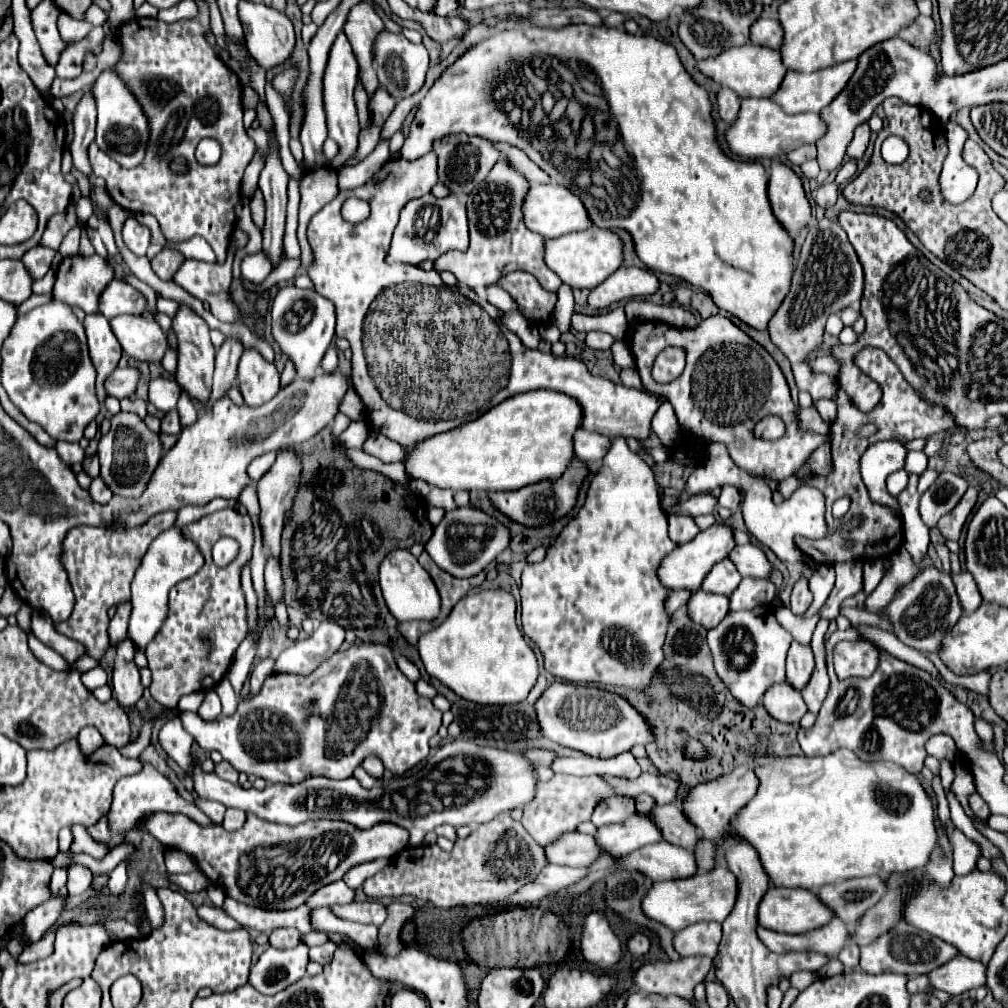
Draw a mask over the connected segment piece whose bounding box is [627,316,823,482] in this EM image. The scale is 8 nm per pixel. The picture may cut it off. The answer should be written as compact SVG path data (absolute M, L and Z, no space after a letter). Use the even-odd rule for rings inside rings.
M711 316L699 322L695 330L681 332L661 322L639 322L631 324L627 334L643 386L657 396L665 396L673 404L675 414L679 416L681 432L687 436L695 434L707 444L725 442L731 458L743 470L775 482L787 480L789 476L795 476L799 472L813 448L823 442L823 436L815 432L801 432L801 426L797 424L799 408L791 400L789 386L777 362L755 340L751 340L735 324L731 324L729 318ZM669 346L683 348L687 354L687 364L679 378L669 384L659 384L651 378L651 366L657 354ZM769 414L783 418L787 426L785 436L775 442L757 440L751 434L753 426Z

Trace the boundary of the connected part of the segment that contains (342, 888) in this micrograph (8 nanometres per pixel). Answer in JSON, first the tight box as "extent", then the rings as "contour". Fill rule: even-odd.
{"extent":[307,880,355,908],"contour":[[[339,880],[339,882],[319,888],[319,892],[315,892],[307,900],[307,906],[317,908],[317,906],[327,906],[327,904],[349,904],[353,902],[353,898],[355,898],[355,890],[349,888],[343,880]]]}

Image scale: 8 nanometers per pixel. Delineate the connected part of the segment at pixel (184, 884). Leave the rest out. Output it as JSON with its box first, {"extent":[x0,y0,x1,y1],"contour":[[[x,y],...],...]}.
{"extent":[169,870,209,892],"contour":[[[195,870],[189,874],[175,874],[175,876],[169,876],[169,880],[179,888],[183,888],[185,892],[201,892],[209,884],[209,878],[201,870]]]}

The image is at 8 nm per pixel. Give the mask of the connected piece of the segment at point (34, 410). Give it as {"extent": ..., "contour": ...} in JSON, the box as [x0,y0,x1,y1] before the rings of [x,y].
{"extent":[1,300,99,442],"contour":[[[59,300],[21,316],[1,348],[1,378],[11,402],[51,438],[79,442],[85,426],[99,414],[95,368],[89,360],[83,324]]]}

